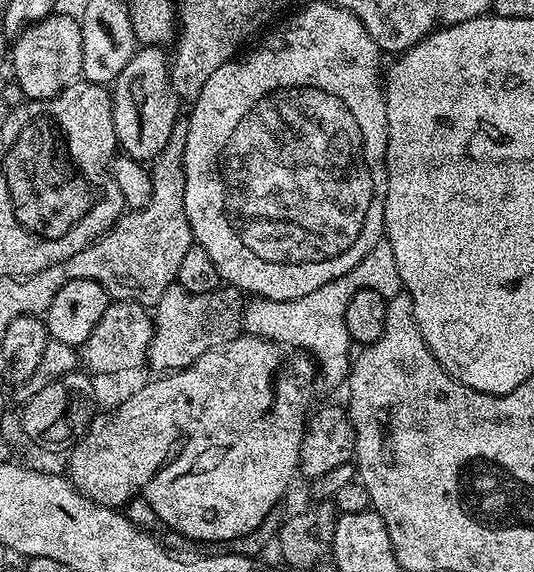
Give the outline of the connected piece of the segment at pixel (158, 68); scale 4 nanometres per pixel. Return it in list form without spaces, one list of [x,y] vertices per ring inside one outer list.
[[[140,47],[110,86],[114,131],[119,148],[136,161],[151,163],[166,147],[176,118],[181,116],[182,102],[172,86],[172,70],[165,50]]]

